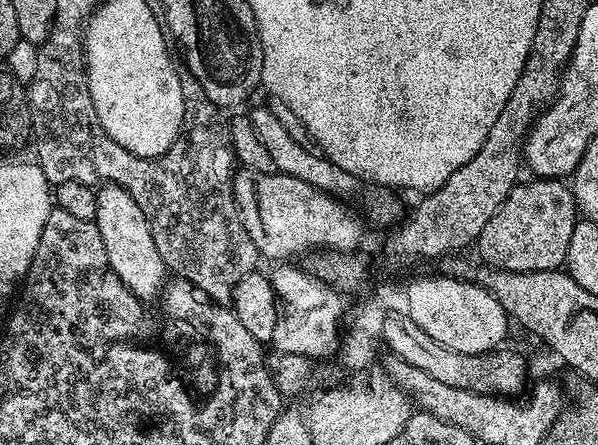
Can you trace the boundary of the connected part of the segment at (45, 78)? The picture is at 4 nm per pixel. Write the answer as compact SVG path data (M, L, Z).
M74 16L61 17L60 22L55 23L47 38L38 49L38 61L36 62L36 78L32 78L32 82L28 85L28 95L30 97L30 110L32 116L32 132L38 136L38 157L36 163L38 167L44 170L44 178L48 178L48 182L52 186L58 185L60 182L72 182L73 180L86 180L95 172L99 176L99 181L109 182L111 184L119 184L124 190L128 190L132 194L132 198L136 198L136 202L142 206L144 214L150 217L150 229L154 235L156 242L156 250L160 250L160 258L166 263L167 269L175 277L192 282L195 288L204 290L204 294L208 294L217 304L229 305L232 300L232 293L236 282L240 282L240 278L244 274L255 271L259 267L260 257L256 246L252 242L252 238L248 238L248 234L244 230L242 220L238 216L238 208L234 204L234 173L236 171L236 161L234 152L230 148L230 126L229 119L224 118L223 109L216 107L210 99L204 94L204 88L196 82L194 76L186 74L181 77L182 94L185 100L185 117L184 124L178 136L178 140L172 144L171 148L157 159L146 159L137 157L136 154L129 153L123 146L117 145L116 142L108 136L101 128L100 122L97 120L96 110L93 109L92 94L89 93L89 82L86 77L86 61L83 57L83 29L78 28L78 20Z

